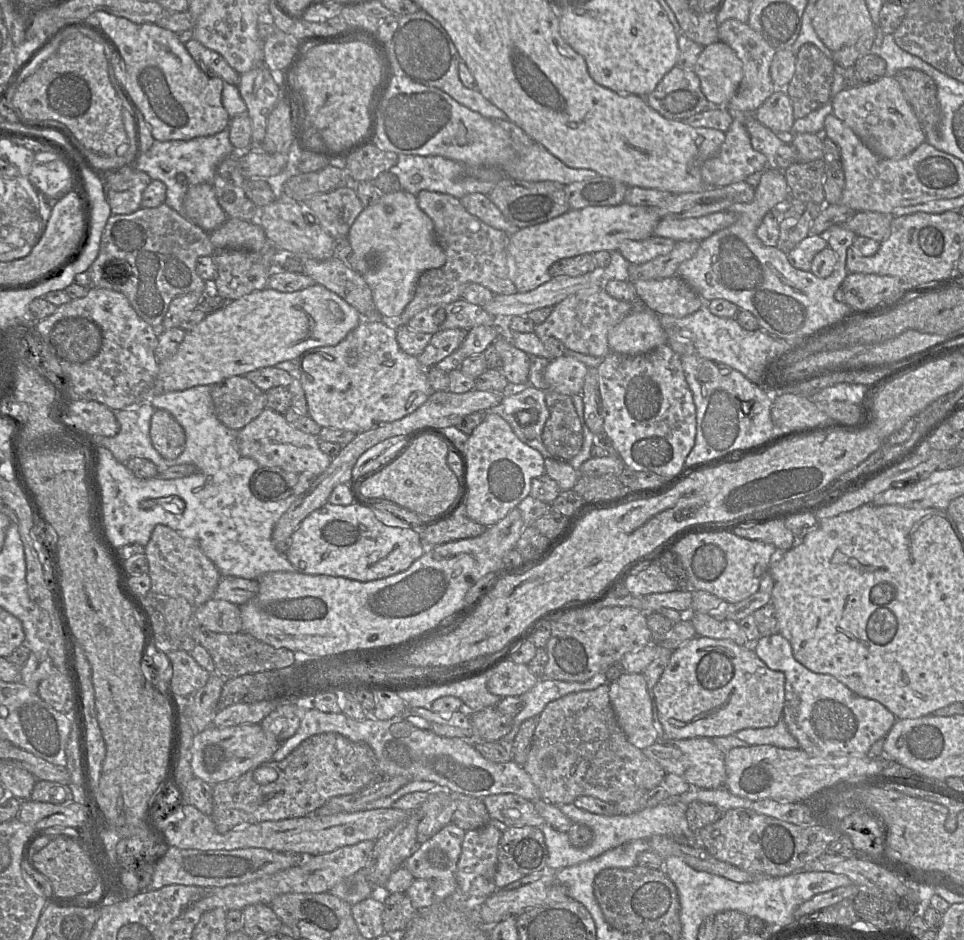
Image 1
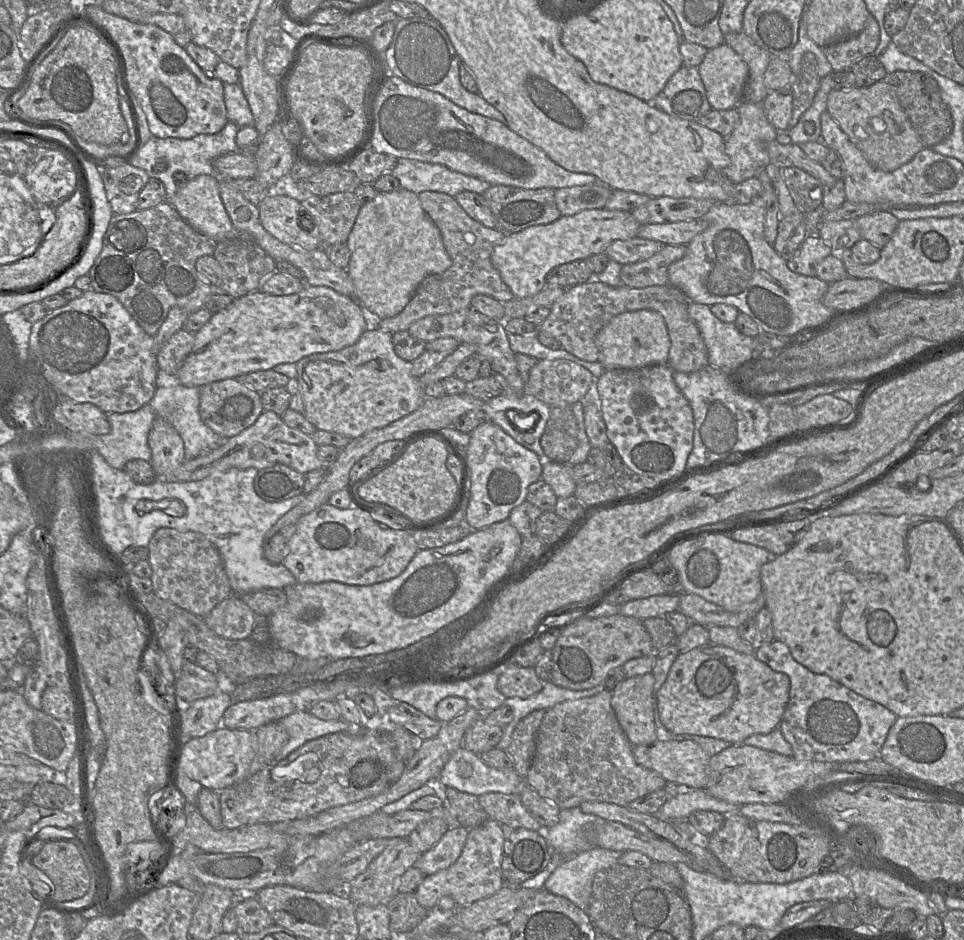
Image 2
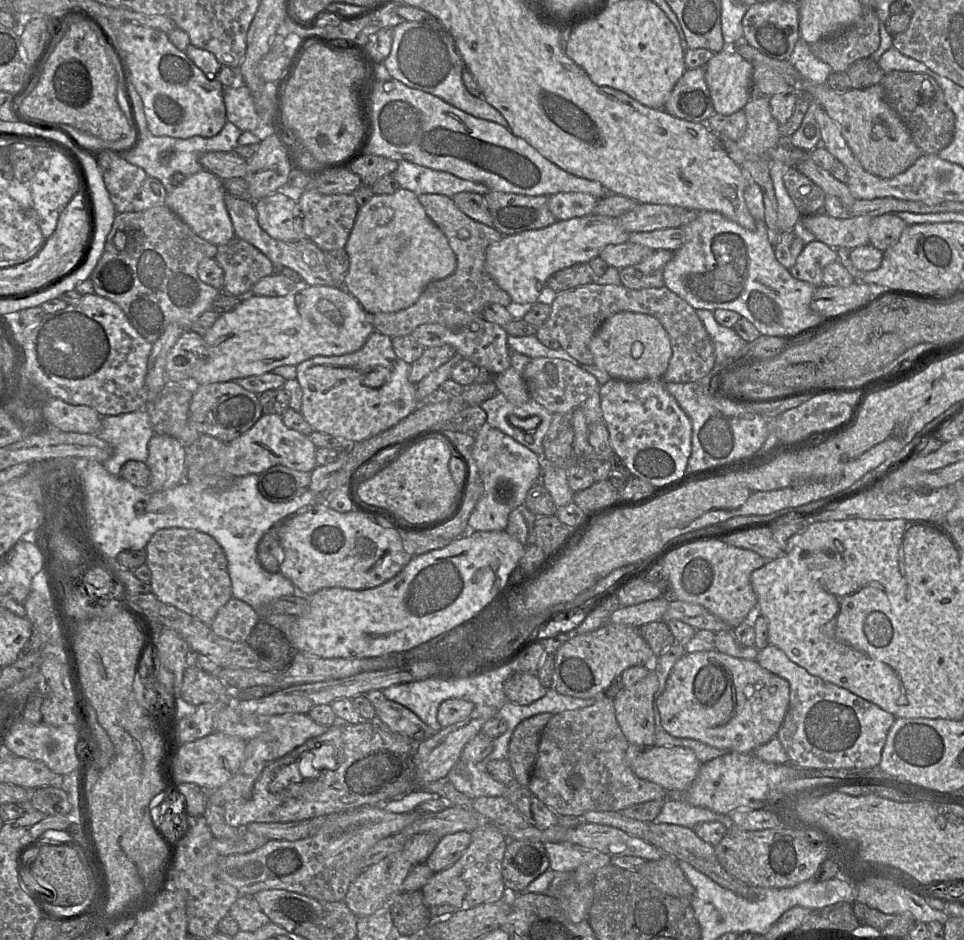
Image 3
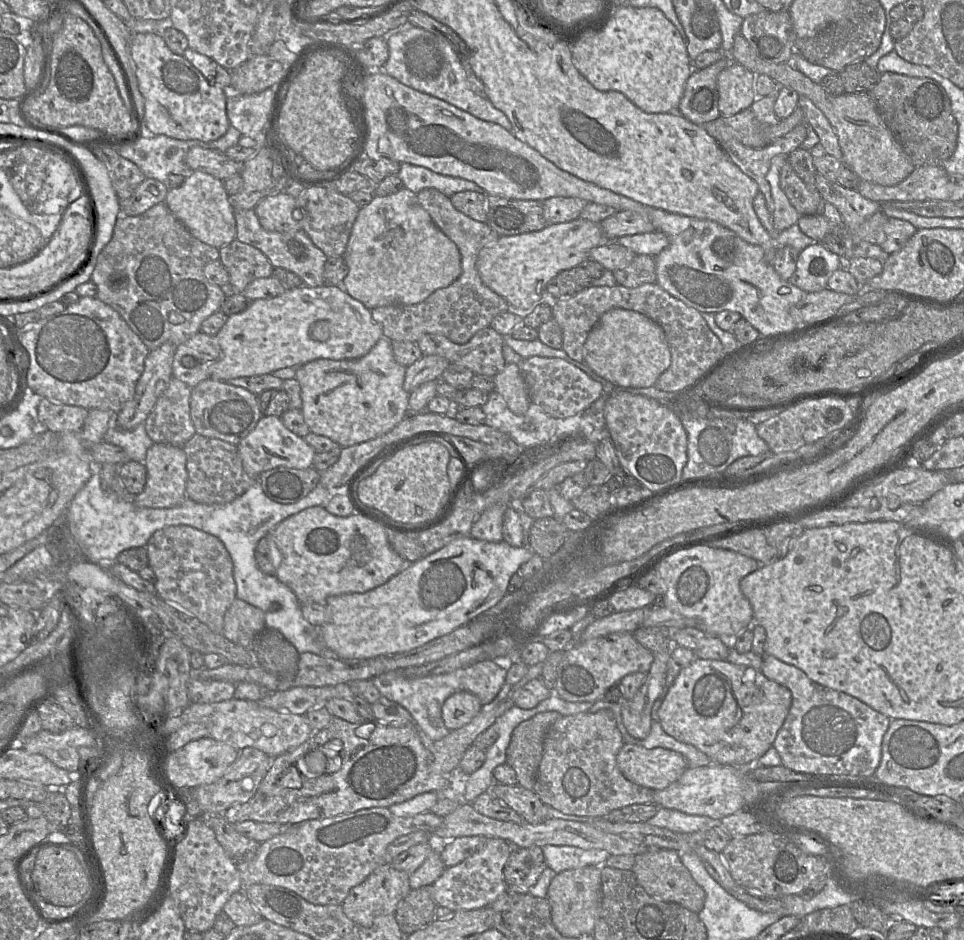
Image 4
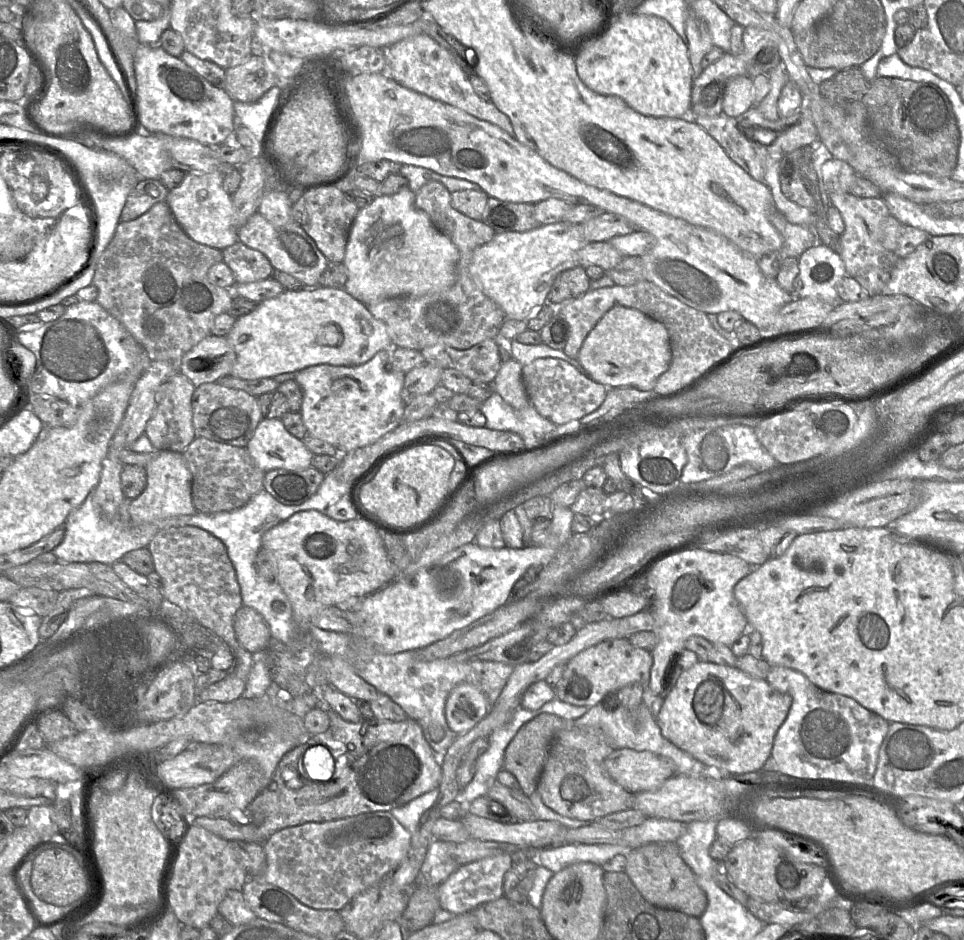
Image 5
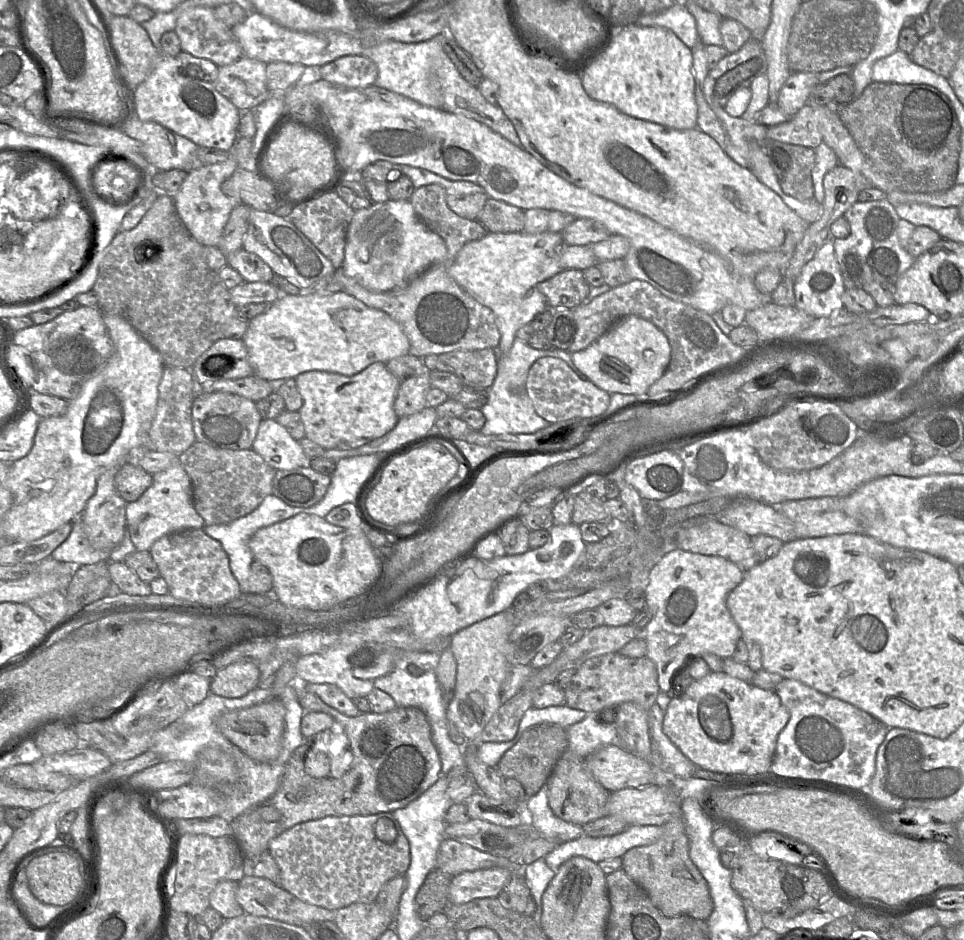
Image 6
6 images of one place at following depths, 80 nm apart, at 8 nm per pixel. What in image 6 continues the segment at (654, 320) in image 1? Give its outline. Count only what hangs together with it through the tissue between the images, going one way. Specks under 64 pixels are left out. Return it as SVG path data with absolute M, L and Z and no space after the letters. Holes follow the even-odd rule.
M629 315L618 319L587 348L570 354L579 371L595 386L609 394L646 396L649 387L665 372L671 347L666 335L652 322Z

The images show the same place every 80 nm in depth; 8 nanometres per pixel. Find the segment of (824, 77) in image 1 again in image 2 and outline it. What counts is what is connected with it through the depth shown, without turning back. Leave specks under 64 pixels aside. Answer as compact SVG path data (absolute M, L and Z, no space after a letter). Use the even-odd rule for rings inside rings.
M805 53L801 59L800 69L794 75L789 87L793 95L792 117L789 129L799 122L801 116L812 105L814 97L820 87L821 78L818 75L818 65L815 55Z

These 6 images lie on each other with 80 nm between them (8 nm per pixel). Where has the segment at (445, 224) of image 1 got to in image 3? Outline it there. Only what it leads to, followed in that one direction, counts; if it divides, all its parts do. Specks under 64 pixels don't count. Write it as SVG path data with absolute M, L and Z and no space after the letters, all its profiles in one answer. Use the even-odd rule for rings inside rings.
M429 193L417 197L427 216L447 238L456 256L456 269L448 277L429 283L419 299L408 308L397 312L370 315L375 331L391 338L411 335L418 326L427 323L460 329L473 320L481 318L484 308L489 304L514 307L509 294L500 288L485 270L487 248L500 241L504 235L494 227L486 226L468 217L450 197Z

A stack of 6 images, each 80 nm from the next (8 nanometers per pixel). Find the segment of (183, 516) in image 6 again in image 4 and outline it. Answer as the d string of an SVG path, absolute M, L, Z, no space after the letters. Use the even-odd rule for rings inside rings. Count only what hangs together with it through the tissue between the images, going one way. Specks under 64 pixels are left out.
M153 443L144 461L147 478L144 490L134 497L134 504L141 508L172 508L180 505L186 498L186 454L183 447L167 443Z

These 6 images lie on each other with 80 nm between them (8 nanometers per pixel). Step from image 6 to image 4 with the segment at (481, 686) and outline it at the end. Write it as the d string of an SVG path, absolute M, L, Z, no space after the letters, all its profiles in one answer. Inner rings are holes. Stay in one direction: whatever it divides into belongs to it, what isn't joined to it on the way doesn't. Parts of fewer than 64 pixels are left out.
M470 692L452 694L442 705L442 720L449 730L456 730L468 724L480 711L479 699Z

